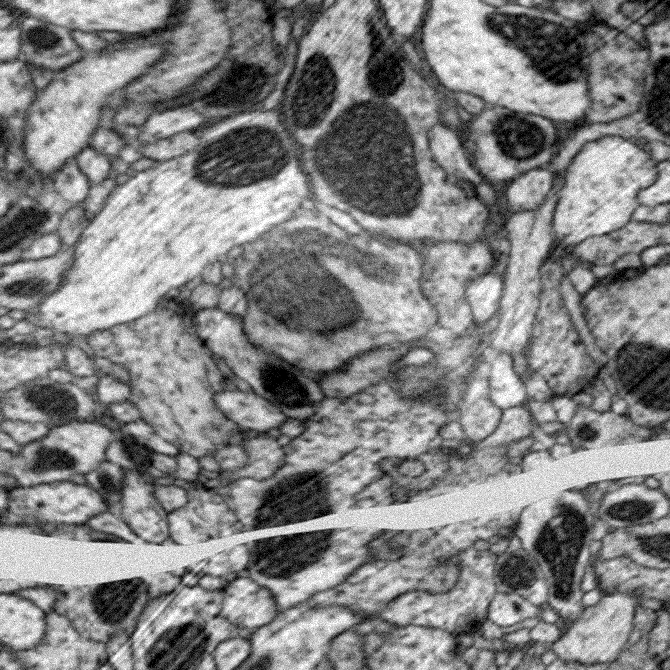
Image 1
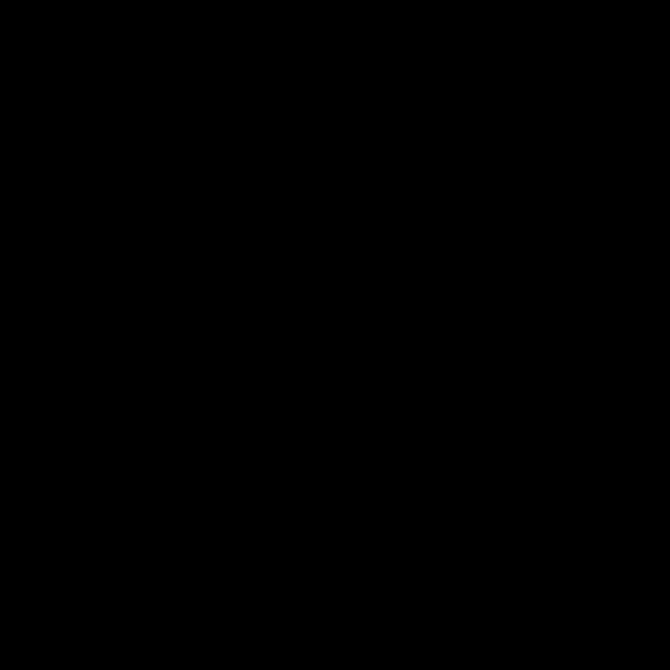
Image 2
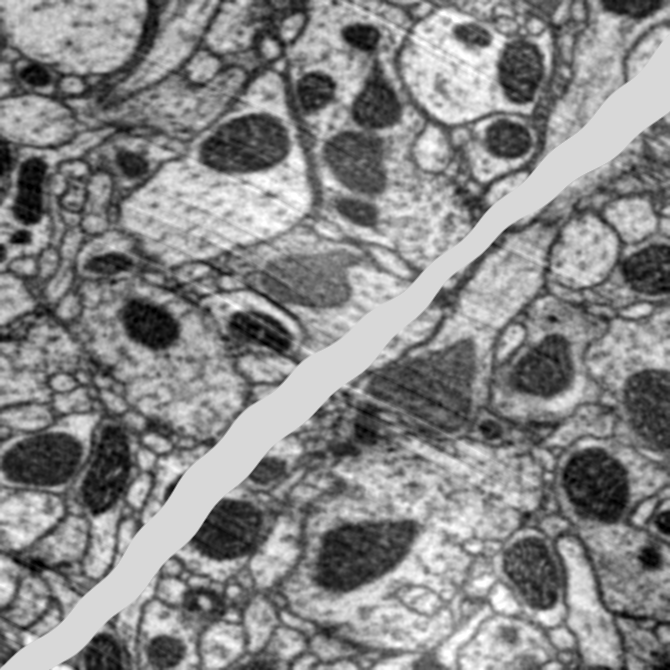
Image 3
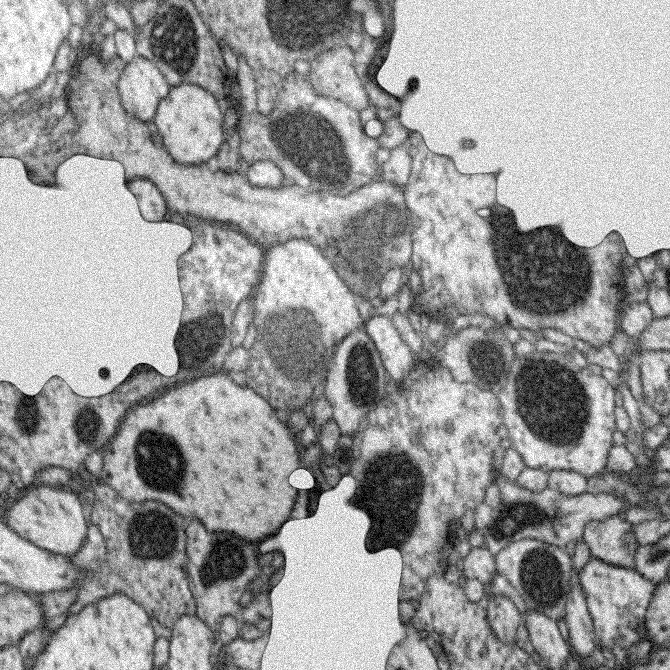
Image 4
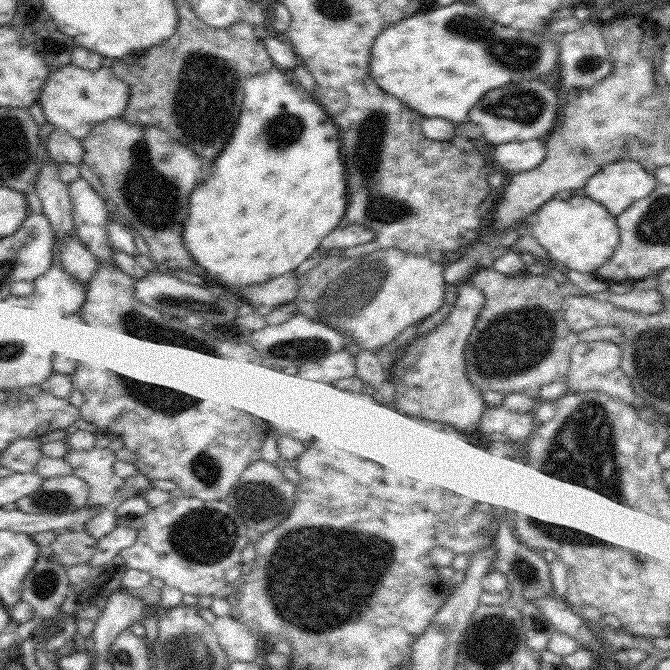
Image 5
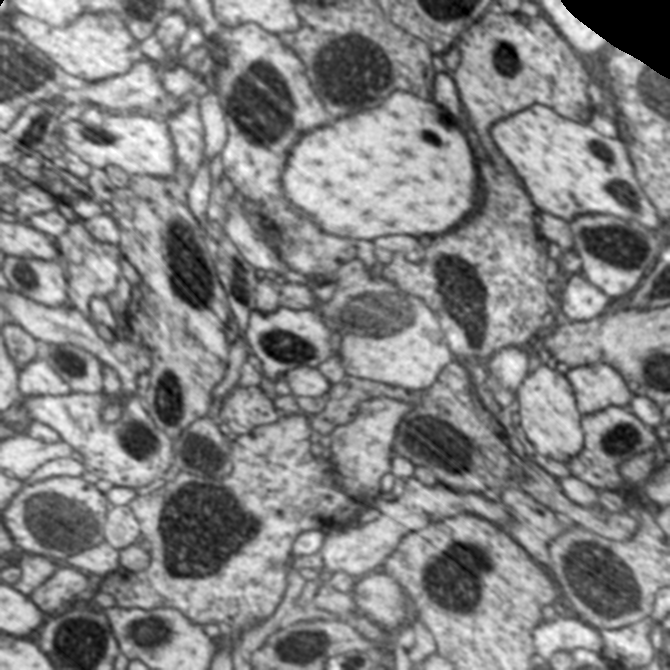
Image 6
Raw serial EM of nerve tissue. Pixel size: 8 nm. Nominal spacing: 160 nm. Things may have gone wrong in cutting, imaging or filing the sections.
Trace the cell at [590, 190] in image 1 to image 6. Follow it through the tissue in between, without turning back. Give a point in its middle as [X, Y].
[550, 419]

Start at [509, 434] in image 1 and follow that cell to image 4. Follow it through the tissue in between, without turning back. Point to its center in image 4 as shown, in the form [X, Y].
[546, 246]

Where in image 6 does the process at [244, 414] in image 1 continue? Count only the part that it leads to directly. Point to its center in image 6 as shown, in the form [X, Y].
[307, 381]

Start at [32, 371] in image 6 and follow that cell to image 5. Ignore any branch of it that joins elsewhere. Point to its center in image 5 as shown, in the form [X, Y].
[123, 537]

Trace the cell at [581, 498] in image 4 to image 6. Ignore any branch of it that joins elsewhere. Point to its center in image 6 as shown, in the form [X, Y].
[92, 267]

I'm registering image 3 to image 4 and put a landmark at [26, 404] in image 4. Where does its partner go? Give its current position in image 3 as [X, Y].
[354, 27]

